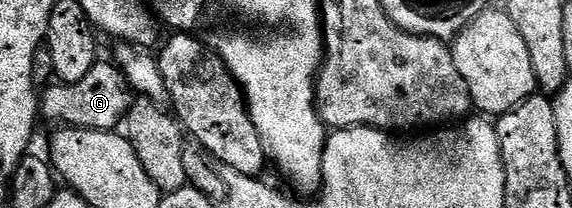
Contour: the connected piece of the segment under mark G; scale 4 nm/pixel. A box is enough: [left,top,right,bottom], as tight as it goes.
[40,60,136,130]

